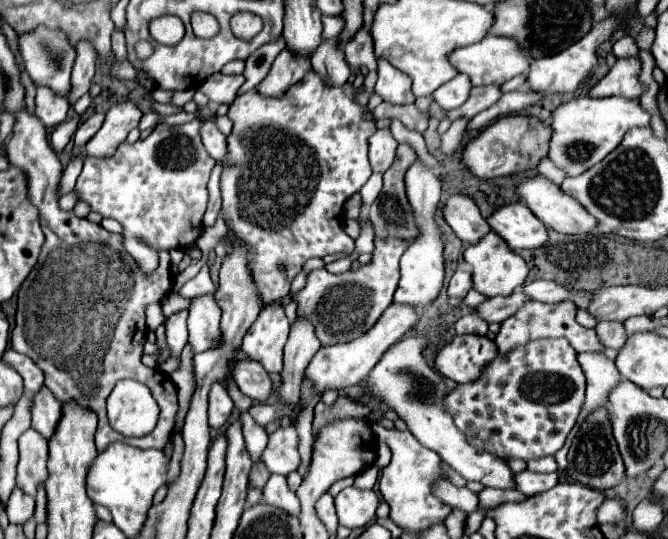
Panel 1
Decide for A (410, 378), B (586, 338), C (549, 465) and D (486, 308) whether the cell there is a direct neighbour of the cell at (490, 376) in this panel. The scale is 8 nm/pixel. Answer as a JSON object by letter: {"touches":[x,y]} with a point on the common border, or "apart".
{"A":{"touches":[465,434]},"B":{"touches":[542,338]},"C":{"touches":[540,457]},"D":"apart"}

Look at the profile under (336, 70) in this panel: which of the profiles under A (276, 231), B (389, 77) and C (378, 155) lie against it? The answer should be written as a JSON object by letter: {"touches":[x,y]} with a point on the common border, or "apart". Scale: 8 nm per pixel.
{"A":{"touches":[325,80]},"B":"apart","C":"apart"}

